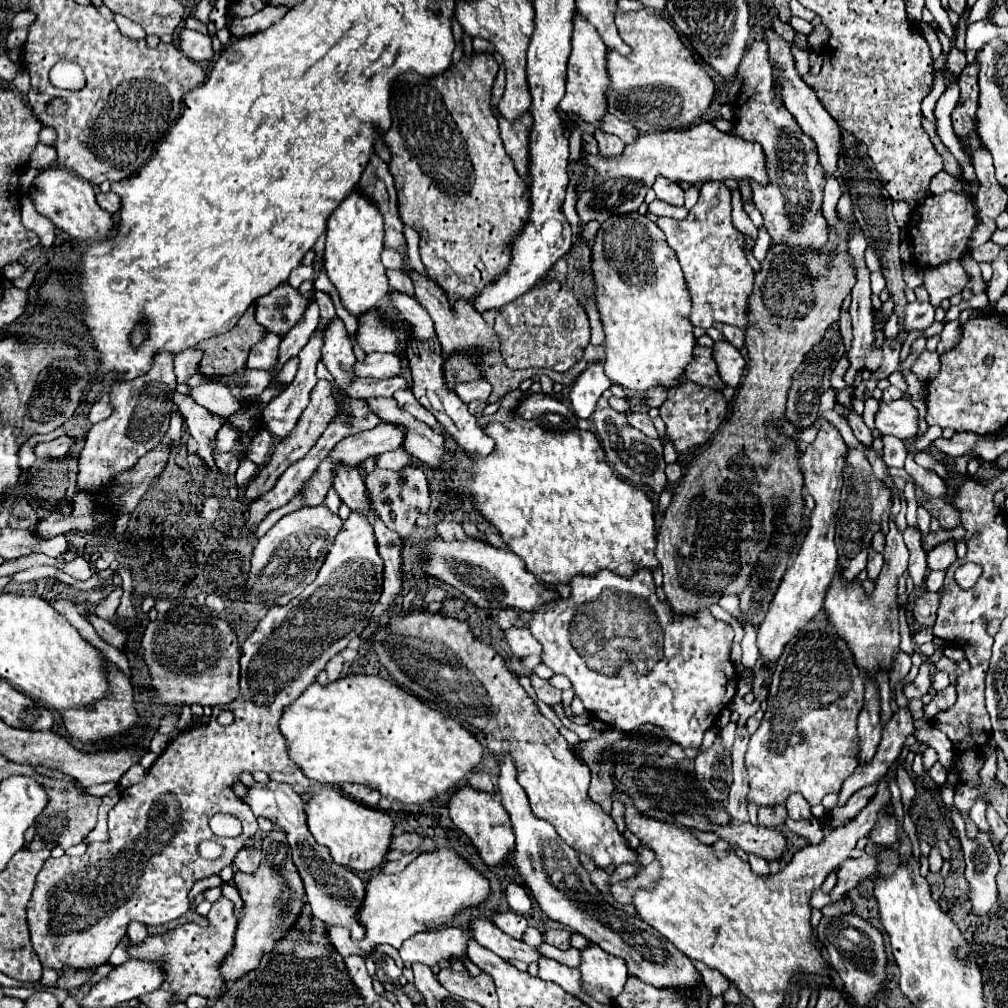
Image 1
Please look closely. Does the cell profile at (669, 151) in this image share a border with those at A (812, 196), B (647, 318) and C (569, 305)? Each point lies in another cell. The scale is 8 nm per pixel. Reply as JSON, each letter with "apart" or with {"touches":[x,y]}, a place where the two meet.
{"A":{"touches":[763,155]},"B":{"touches":[619,214]},"C":"apart"}

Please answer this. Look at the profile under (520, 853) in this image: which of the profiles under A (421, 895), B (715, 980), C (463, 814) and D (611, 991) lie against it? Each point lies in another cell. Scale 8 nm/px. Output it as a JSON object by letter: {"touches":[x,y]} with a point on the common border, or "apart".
{"A":"apart","B":{"touches":[697,972]},"C":{"touches":[510,826]},"D":{"touches":[612,954]}}

